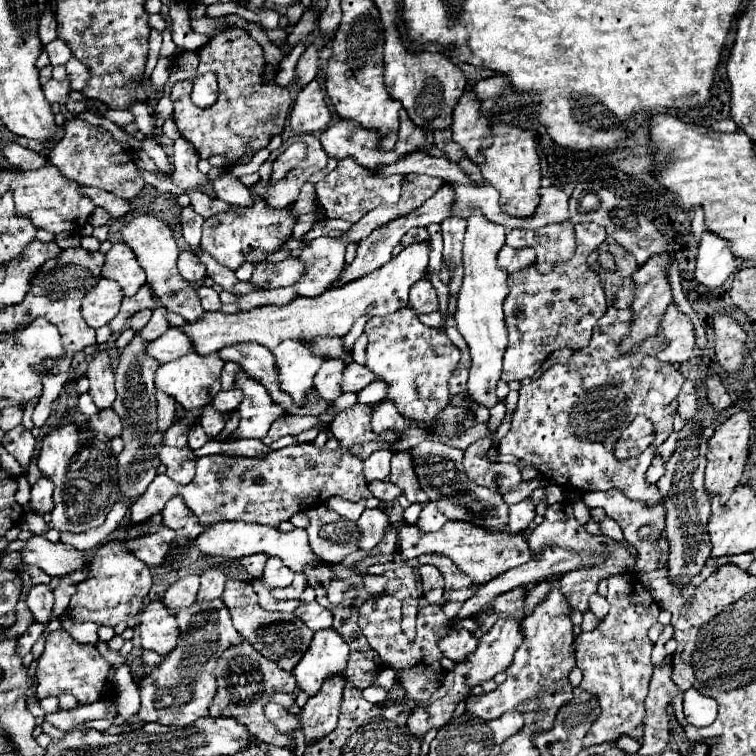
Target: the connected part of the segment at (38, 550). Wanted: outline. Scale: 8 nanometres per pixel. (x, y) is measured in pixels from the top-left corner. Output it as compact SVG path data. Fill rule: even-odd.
M39 535L27 539L25 547L21 549L21 561L27 567L35 565L43 569L47 575L55 577L63 577L87 565L87 557L83 555L83 551L77 551L75 547L65 545L61 541L51 543Z

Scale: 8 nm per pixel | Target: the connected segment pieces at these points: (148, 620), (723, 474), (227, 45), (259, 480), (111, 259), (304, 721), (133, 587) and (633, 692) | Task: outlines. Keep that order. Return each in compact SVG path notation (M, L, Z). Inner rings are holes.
M155 599L149 605L145 605L139 617L141 617L139 623L141 647L153 649L159 655L167 655L175 647L179 635L179 627L171 611L163 605L161 599Z
M739 409L733 413L727 421L723 421L713 437L709 439L709 451L707 451L707 469L705 469L705 489L713 495L719 495L721 501L725 501L739 479L743 477L745 463L749 459L749 441L751 441L751 417L745 409Z
M229 27L209 39L199 51L199 73L215 73L219 79L219 99L209 109L199 109L191 103L191 83L177 83L171 89L171 101L175 107L173 121L179 127L181 137L185 137L197 149L199 157L207 159L211 155L227 155L235 163L243 153L257 151L269 143L275 133L283 131L285 119L291 111L291 93L287 87L275 83L275 79L265 81L265 57L263 47L251 39L243 29Z
M295 443L277 451L271 451L269 455L261 459L249 459L249 457L227 457L227 455L205 455L197 459L197 473L191 483L179 485L171 481L167 475L157 475L153 483L147 487L147 491L131 505L129 519L133 523L141 523L149 519L155 513L161 513L165 503L173 497L181 495L183 501L191 507L191 511L199 517L201 525L211 525L217 521L245 521L245 523L261 523L277 527L281 521L289 521L293 513L307 511L315 505L323 505L329 497L339 495L347 501L359 501L365 499L367 507L379 507L379 499L371 497L371 491L367 489L367 481L363 477L363 463L359 457L353 457L345 447L339 447L335 451L331 449L317 449L311 443Z
M115 243L111 251L105 255L103 271L105 279L113 279L121 285L125 295L135 295L139 287L145 283L145 273L135 259L135 253L125 243Z
M345 675L329 677L327 681L323 681L319 693L315 693L301 709L301 725L307 741L315 741L337 727L337 715L345 683Z
M113 539L95 549L89 575L85 581L77 585L77 593L71 597L69 609L75 619L115 627L117 623L127 621L129 617L139 613L149 589L151 589L149 567L143 561L139 561L131 551L125 551L125 541Z
M635 573L609 577L607 601L611 603L607 617L599 621L593 631L581 633L575 639L577 667L583 673L581 689L597 695L601 705L601 715L585 735L583 747L591 747L603 741L613 743L623 733L629 733L635 739L643 737L645 697L649 689L649 679L653 675L653 643L649 641L647 631L651 625L657 623L657 615L661 609L653 601L651 593L643 589L643 583L635 577Z

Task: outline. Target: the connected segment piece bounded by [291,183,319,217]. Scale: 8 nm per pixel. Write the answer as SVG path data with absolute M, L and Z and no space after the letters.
M305 183L303 189L301 189L301 193L299 193L299 199L291 207L291 213L295 217L299 217L303 213L313 213L317 209L319 207L315 205L315 187L313 187L313 183Z

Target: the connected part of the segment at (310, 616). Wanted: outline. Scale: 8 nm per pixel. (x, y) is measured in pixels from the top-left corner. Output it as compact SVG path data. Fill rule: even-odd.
M311 601L311 603L301 603L295 611L293 611L309 629L317 631L317 629L327 629L331 627L331 613L321 607L317 601Z

